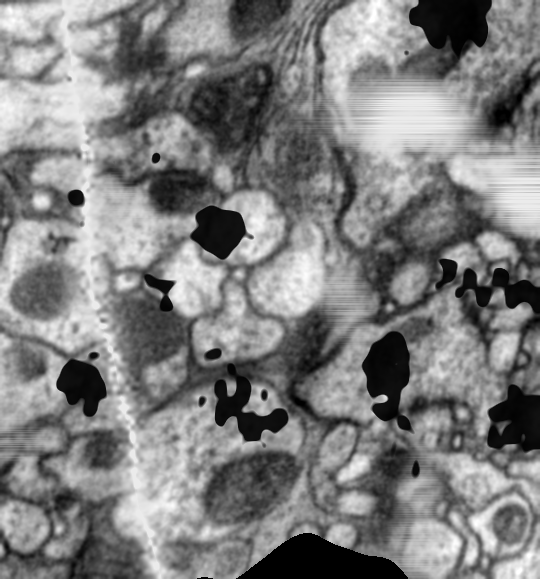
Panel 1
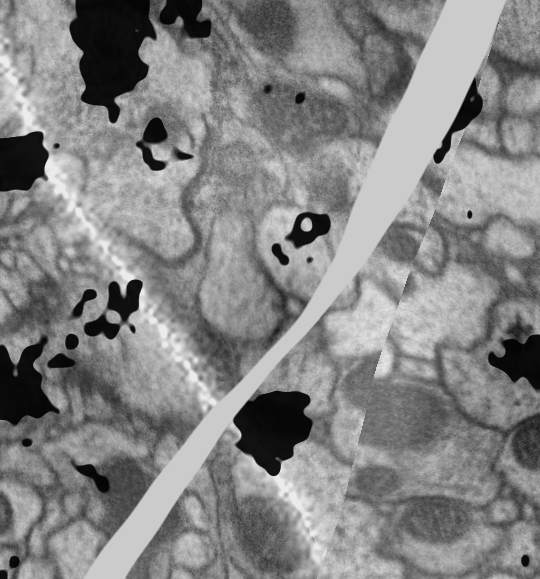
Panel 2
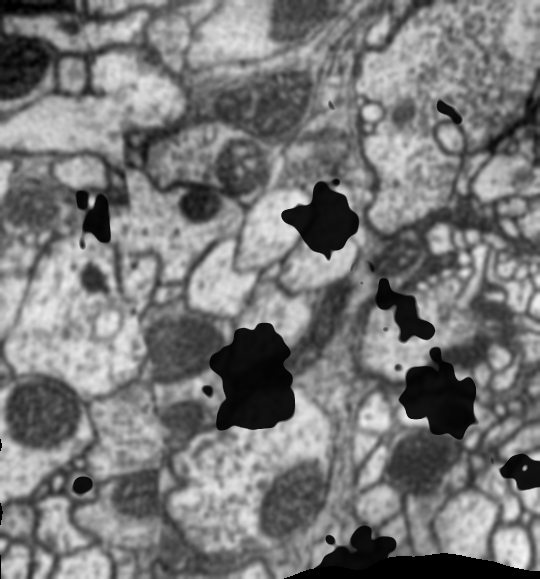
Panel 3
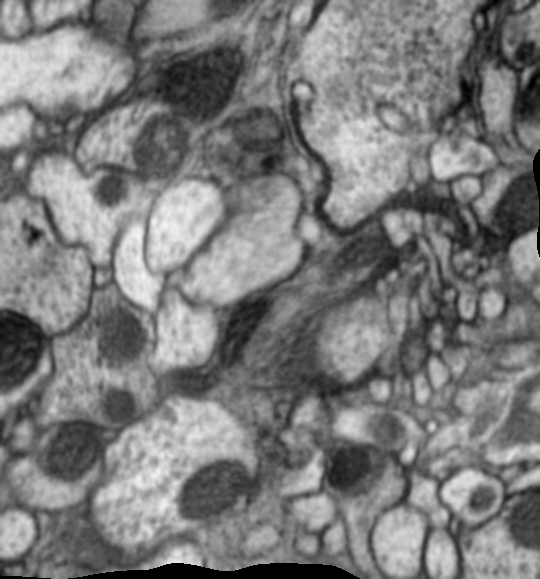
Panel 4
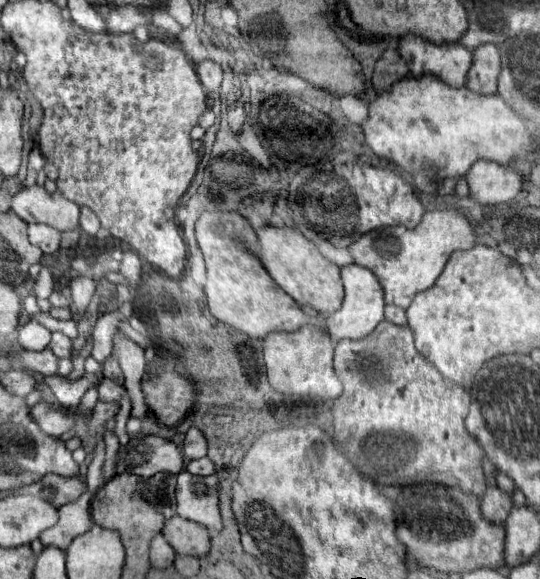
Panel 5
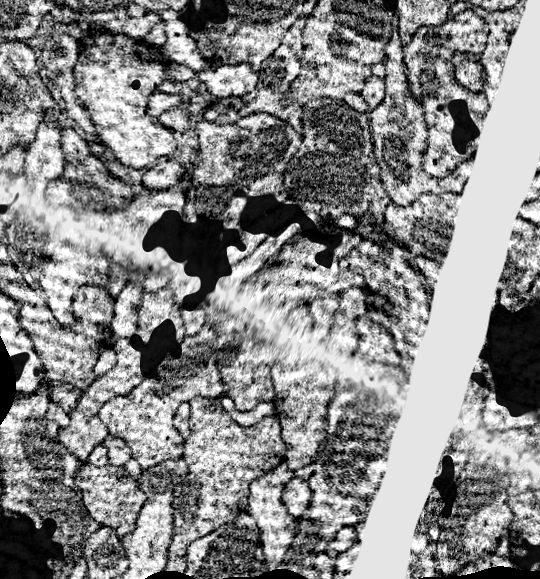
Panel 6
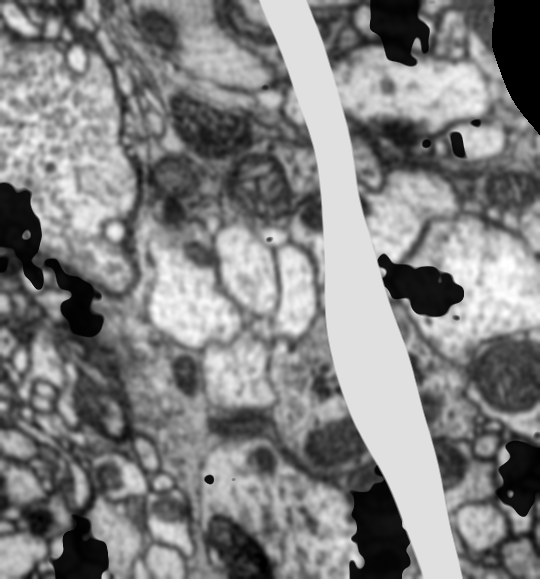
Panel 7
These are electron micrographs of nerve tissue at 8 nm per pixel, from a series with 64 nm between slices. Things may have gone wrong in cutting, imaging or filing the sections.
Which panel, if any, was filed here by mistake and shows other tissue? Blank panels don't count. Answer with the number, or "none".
6

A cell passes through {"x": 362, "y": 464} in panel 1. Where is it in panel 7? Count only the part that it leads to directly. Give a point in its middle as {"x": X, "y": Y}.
{"x": 166, "y": 517}

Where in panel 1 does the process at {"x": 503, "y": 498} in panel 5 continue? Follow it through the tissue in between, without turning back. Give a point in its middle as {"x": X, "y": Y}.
{"x": 52, "y": 438}

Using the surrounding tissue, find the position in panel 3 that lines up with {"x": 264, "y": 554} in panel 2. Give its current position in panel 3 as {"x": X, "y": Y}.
{"x": 303, "y": 517}

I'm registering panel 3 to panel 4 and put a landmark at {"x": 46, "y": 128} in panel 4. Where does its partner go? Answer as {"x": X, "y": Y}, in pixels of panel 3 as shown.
{"x": 117, "y": 176}

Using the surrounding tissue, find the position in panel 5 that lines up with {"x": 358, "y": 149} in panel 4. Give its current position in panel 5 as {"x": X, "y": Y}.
{"x": 145, "y": 190}

